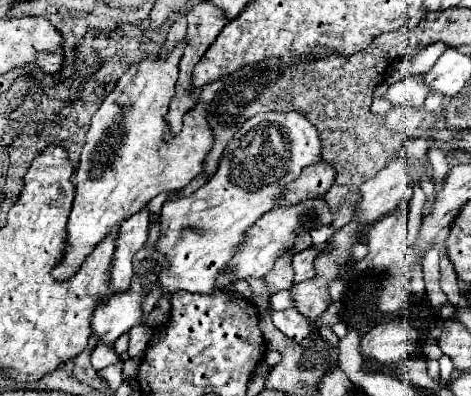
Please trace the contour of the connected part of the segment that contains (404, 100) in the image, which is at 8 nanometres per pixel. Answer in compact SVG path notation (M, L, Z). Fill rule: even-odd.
M411 74L387 90L387 98L393 102L393 106L421 106L427 94L427 82L423 82L421 74Z

